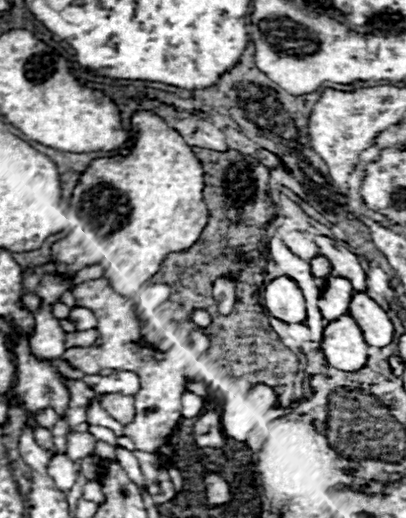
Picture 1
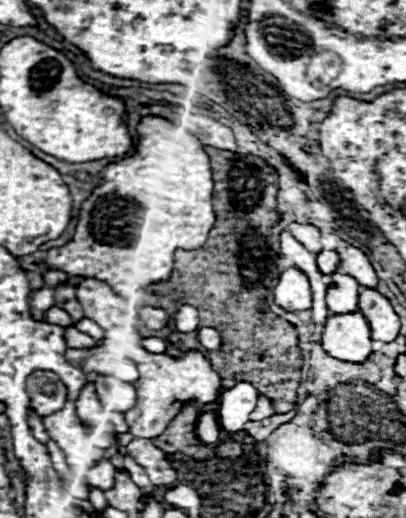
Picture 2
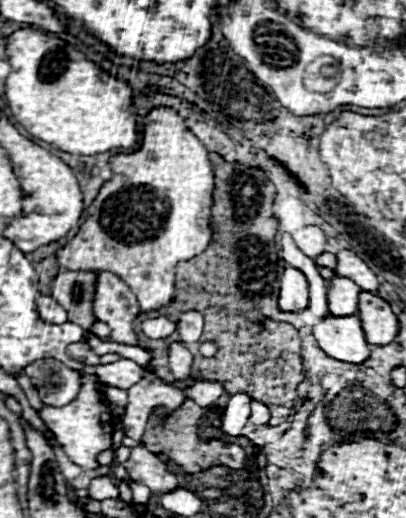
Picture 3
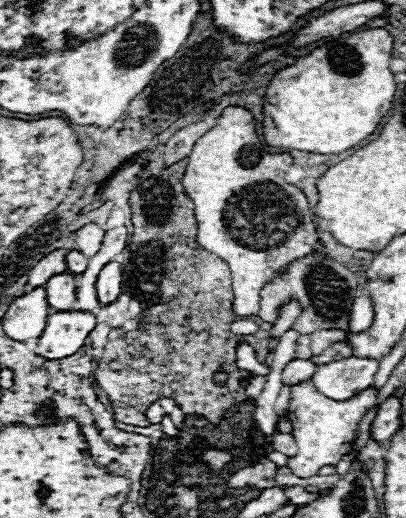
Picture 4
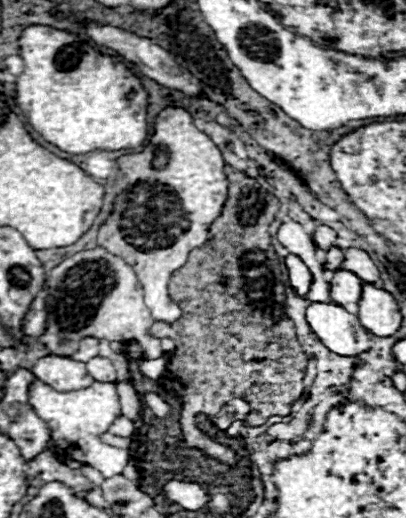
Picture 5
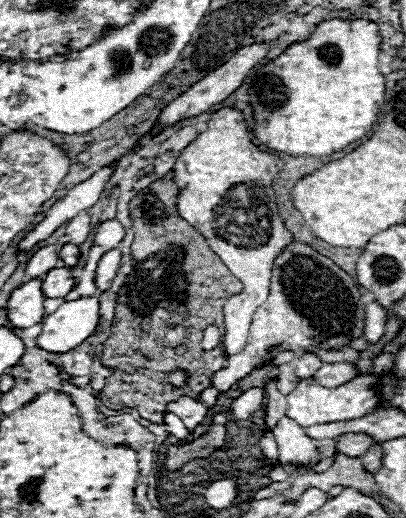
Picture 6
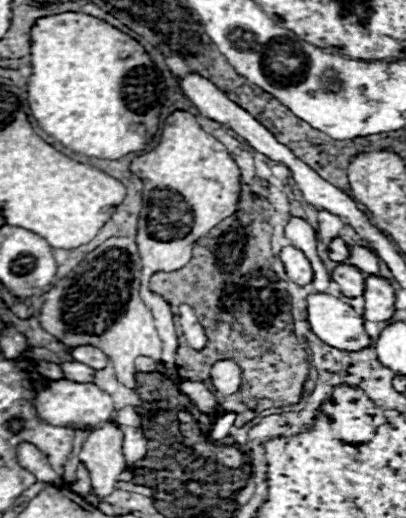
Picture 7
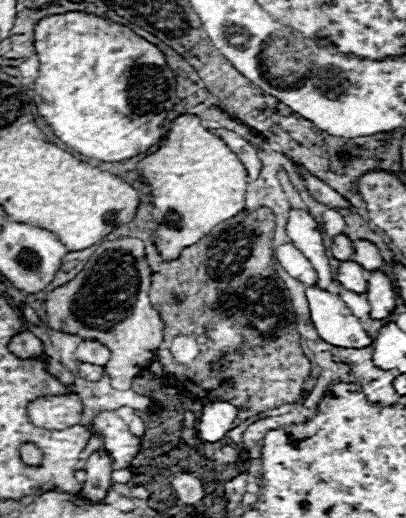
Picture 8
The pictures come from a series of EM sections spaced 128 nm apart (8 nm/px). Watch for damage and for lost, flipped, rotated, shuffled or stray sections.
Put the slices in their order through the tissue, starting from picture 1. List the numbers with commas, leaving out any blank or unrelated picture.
1, 2, 3, 4, 5, 6, 7, 8

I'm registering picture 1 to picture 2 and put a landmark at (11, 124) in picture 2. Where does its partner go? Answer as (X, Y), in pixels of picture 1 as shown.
(9, 115)

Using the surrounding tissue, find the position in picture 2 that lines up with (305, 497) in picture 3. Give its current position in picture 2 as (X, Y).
(307, 491)

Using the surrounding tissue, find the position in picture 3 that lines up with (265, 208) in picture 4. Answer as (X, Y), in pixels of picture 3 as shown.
(140, 208)

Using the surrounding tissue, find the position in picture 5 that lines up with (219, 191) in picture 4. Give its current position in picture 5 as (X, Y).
(186, 191)

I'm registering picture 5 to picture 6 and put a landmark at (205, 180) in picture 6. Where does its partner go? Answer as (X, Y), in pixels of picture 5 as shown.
(200, 180)

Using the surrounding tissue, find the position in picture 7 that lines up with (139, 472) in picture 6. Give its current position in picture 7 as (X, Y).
(266, 472)

